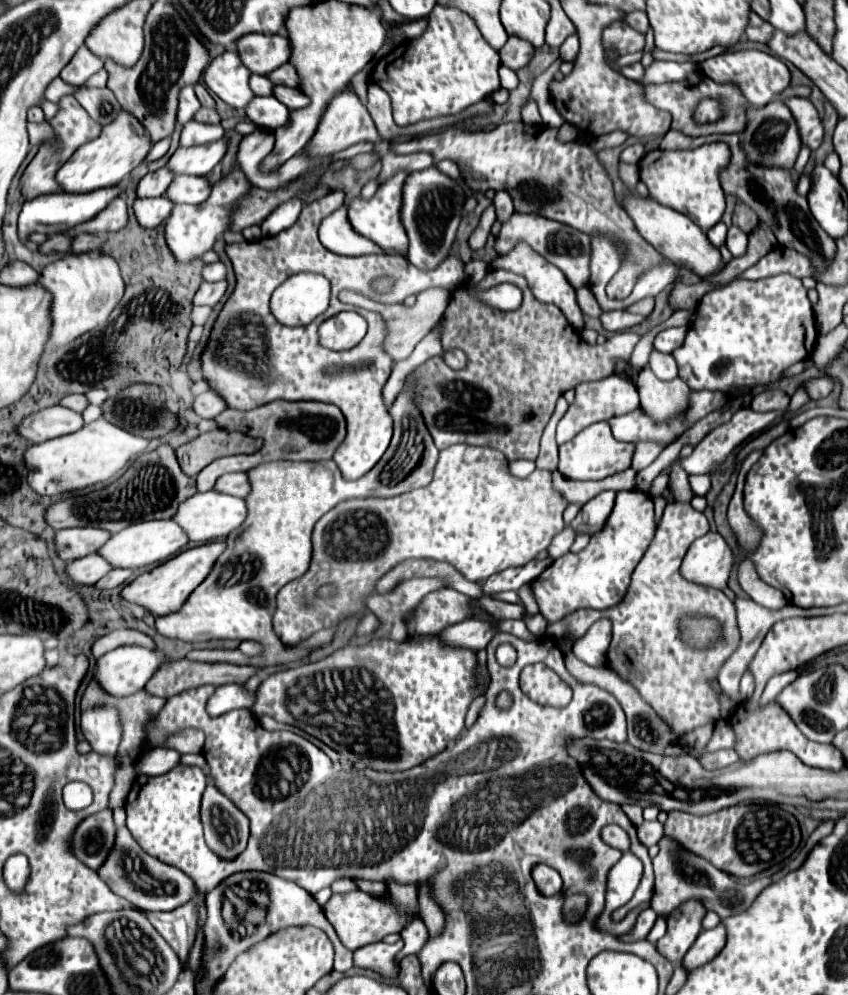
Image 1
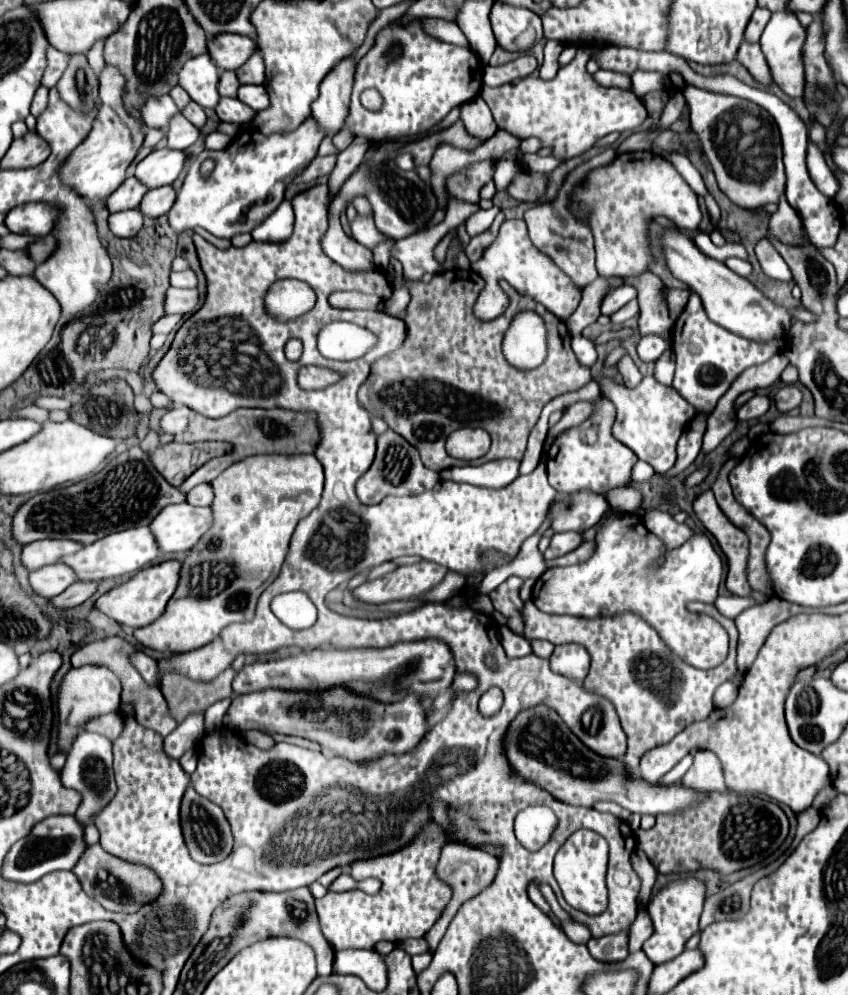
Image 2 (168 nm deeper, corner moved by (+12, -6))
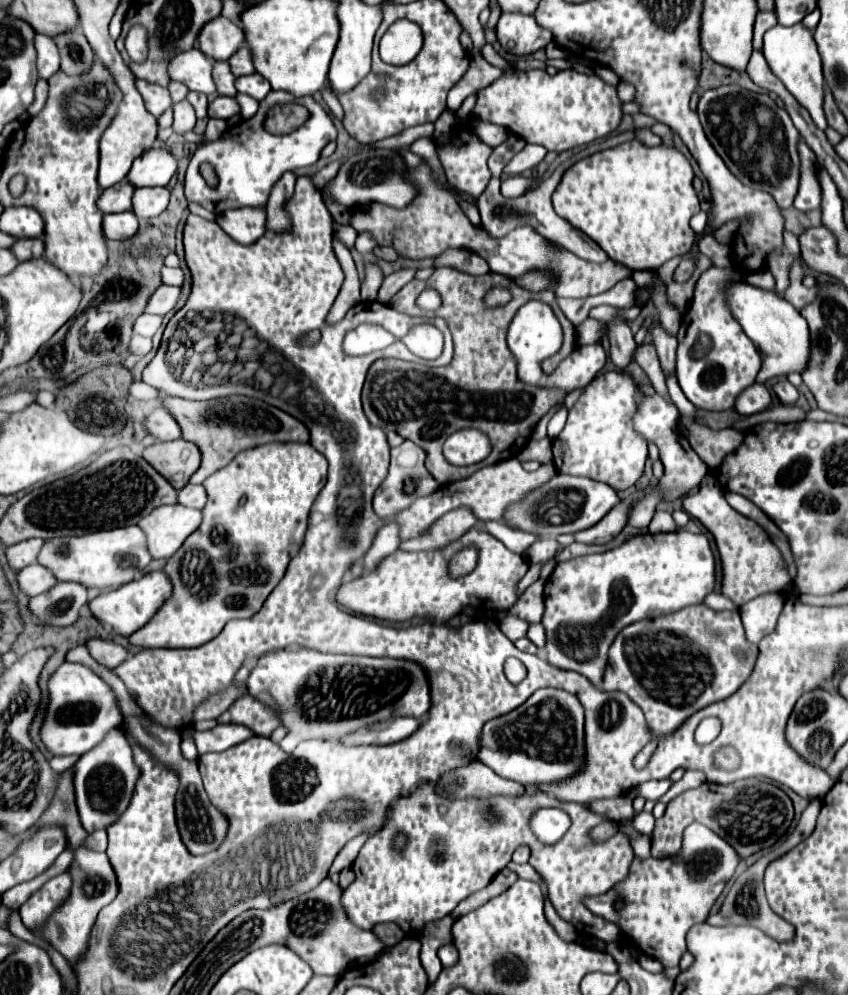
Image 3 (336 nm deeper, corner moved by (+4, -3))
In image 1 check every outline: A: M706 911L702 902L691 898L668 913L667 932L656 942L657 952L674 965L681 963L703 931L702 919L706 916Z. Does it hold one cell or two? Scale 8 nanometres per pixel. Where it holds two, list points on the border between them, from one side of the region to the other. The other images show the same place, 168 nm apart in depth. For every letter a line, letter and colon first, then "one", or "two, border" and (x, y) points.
A: one

